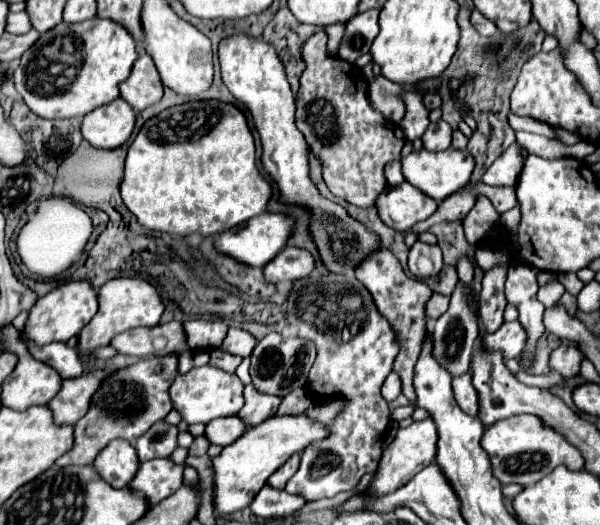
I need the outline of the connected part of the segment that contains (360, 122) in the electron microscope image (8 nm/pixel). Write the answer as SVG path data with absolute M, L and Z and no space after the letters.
M320 30L304 46L306 70L296 94L296 126L322 162L322 178L328 190L358 208L368 208L388 186L384 166L400 160L406 138L398 124L386 120L370 106L364 72L338 56L328 56L326 40L328 34Z

